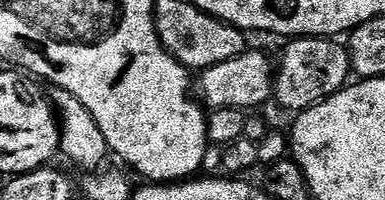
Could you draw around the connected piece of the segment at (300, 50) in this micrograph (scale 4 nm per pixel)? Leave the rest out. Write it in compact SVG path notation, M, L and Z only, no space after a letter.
M299 37L288 42L275 65L273 97L293 115L302 113L335 95L350 84L353 64L349 50L340 40L331 37Z

